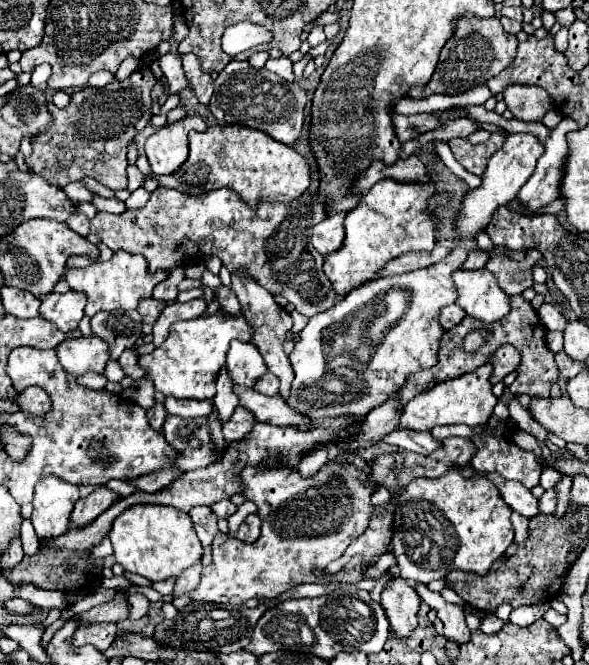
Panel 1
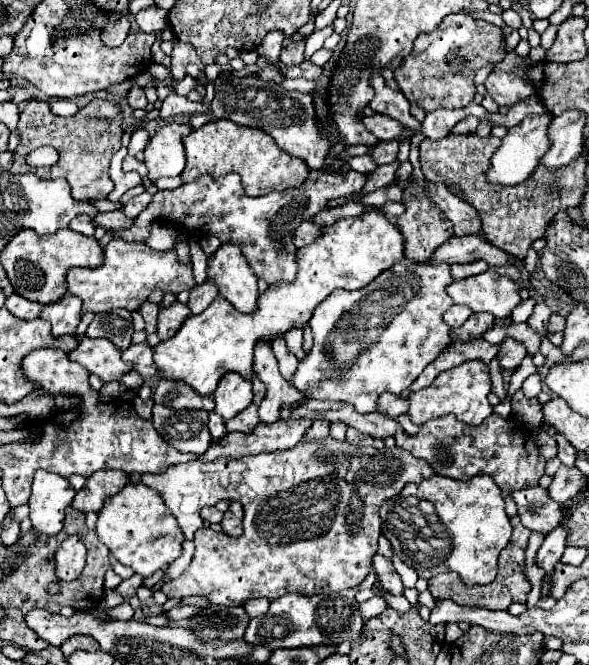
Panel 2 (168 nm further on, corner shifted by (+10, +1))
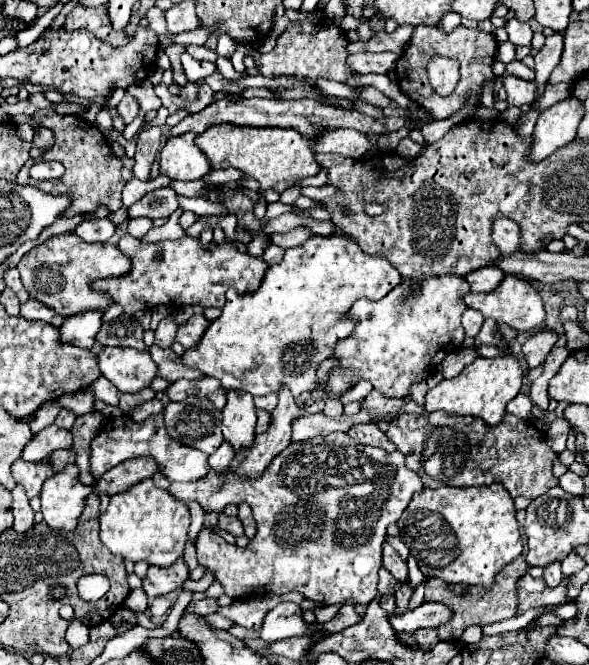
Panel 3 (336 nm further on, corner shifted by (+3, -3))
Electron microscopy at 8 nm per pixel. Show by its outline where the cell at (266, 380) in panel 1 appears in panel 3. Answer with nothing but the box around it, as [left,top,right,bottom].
[254,393,278,413]

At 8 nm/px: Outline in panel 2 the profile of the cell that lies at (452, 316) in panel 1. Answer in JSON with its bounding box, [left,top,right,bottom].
[443,305,473,327]

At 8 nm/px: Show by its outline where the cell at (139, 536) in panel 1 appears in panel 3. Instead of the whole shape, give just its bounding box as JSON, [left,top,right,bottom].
[100,479,188,567]

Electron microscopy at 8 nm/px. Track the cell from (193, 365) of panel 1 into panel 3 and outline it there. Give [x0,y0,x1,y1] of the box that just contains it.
[182,235,402,397]

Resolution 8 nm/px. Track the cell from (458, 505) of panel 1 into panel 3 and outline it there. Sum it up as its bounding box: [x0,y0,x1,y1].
[398,483,522,589]

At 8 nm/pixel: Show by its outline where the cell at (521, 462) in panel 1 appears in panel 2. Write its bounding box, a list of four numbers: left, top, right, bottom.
[395,413,545,493]

